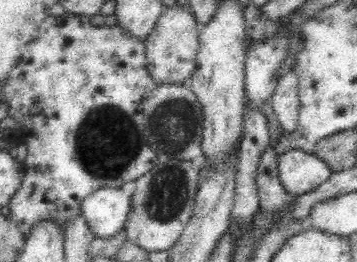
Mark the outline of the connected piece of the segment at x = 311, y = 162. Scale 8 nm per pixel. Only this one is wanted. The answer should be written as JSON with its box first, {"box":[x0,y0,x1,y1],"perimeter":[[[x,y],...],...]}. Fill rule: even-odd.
{"box":[278,149,332,195],"perimeter":[[[290,149],[278,156],[278,177],[284,189],[300,195],[316,188],[332,173],[329,165],[314,153]]]}

